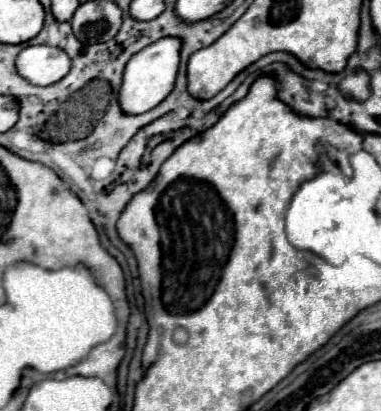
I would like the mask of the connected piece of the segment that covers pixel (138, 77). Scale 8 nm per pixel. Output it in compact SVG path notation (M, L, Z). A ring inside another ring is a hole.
M163 37L161 41L147 45L145 49L141 49L129 59L123 75L121 93L119 93L119 103L123 113L127 115L145 113L157 107L171 93L179 69L179 51L181 51L181 41L177 41L177 37Z

